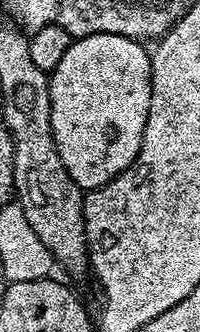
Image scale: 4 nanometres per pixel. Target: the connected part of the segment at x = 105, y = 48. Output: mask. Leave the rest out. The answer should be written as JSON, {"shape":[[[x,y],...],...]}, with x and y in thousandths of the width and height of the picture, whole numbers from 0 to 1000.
{"shape":[[[445,102],[360,117],[345,151],[305,172],[305,187],[245,220],[250,265],[240,271],[255,298],[255,392],[275,419],[280,458],[300,485],[320,491],[325,512],[355,530],[365,548],[415,572],[500,566],[540,554],[585,524],[605,524],[685,476],[685,452],[705,452],[705,416],[725,392],[725,355],[745,355],[745,295],[755,292],[755,175],[730,145],[690,120],[650,120],[640,108],[605,102]]]}

